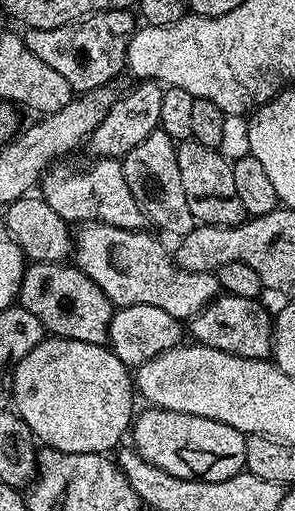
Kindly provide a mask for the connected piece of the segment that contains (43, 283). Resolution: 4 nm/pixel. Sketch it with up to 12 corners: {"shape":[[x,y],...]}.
{"shape":[[28,263],[17,304],[51,336],[106,345],[112,302],[70,263]]}

